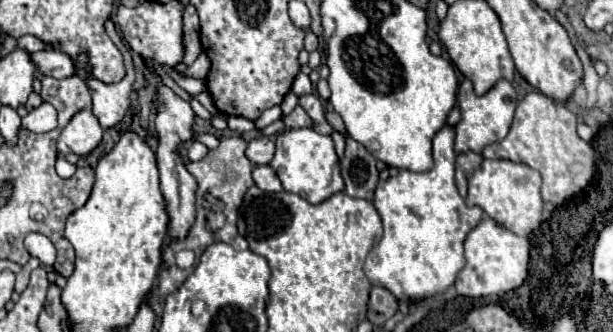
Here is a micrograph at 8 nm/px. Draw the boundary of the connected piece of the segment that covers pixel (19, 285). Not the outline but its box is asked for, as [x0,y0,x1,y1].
[16,257,40,293]

